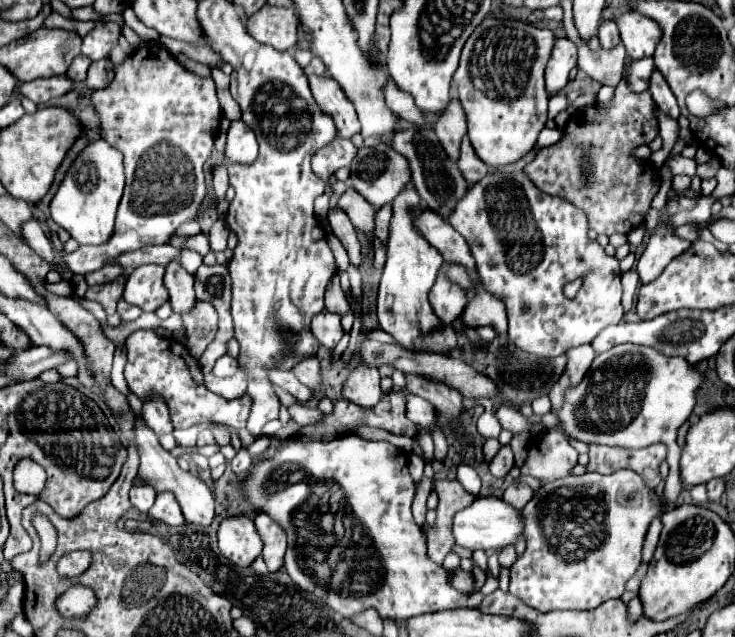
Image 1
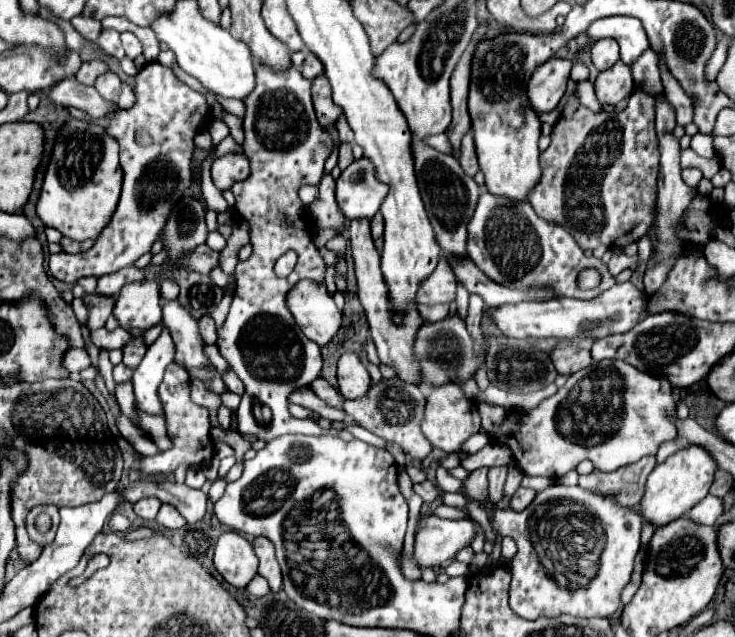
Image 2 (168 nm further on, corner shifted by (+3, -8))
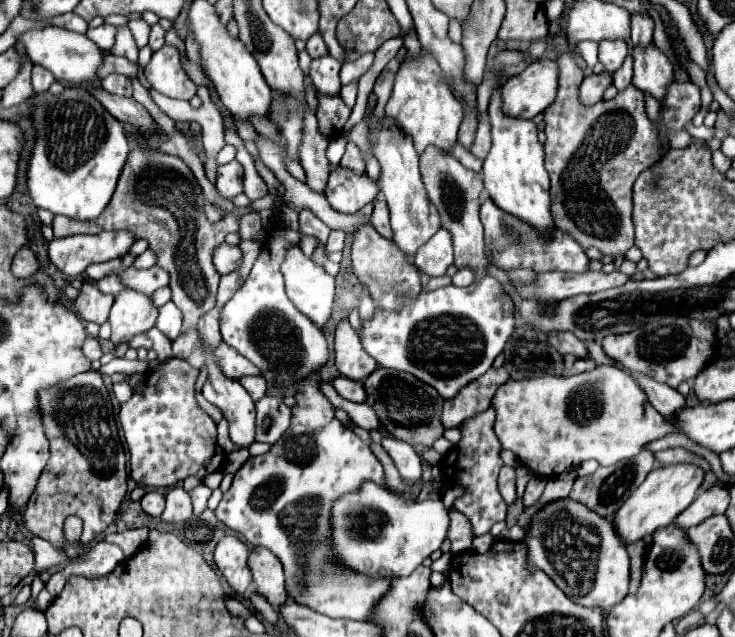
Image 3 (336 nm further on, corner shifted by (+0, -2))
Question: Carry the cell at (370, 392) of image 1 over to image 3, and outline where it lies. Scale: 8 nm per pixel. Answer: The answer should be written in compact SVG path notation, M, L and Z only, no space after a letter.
M342 321L336 327L334 351L336 351L336 369L340 371L340 375L352 381L364 381L378 365L366 351L362 351L360 337L356 335L356 331L350 327L348 321Z

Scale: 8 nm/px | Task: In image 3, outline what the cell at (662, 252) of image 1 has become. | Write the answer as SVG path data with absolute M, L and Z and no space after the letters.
M656 45L648 47L648 51L636 51L634 47L634 77L632 77L632 85L644 93L650 93L658 103L664 103L668 87L674 83L674 69L672 63L666 59L666 55L656 49Z

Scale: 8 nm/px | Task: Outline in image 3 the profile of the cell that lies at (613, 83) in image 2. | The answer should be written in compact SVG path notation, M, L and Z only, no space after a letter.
M600 73L600 75L590 75L582 81L580 85L580 99L586 105L594 105L598 101L602 101L604 91L614 83L612 73Z

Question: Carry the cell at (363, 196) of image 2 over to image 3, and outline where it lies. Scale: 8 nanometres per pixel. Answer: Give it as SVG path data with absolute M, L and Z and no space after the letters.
M334 167L326 187L328 203L340 213L356 213L378 197L380 189L368 173L356 173L348 167Z

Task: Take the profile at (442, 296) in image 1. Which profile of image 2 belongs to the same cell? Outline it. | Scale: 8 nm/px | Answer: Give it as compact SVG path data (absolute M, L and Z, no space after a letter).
M441 257L435 273L431 273L425 281L421 281L421 289L417 291L417 303L435 305L435 303L451 303L455 301L457 279L453 269L449 269L447 257Z

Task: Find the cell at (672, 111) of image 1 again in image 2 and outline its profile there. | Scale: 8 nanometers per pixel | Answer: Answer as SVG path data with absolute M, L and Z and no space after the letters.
M647 49L645 53L641 53L641 57L637 57L637 61L633 61L631 75L635 79L635 85L647 95L663 93L661 75L657 69L657 53L653 53L653 49Z

